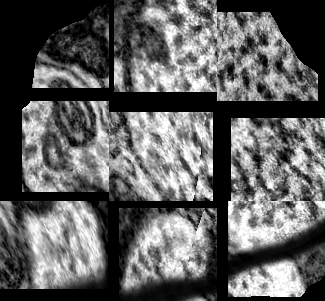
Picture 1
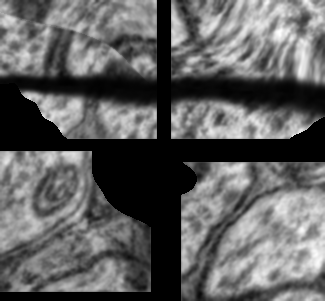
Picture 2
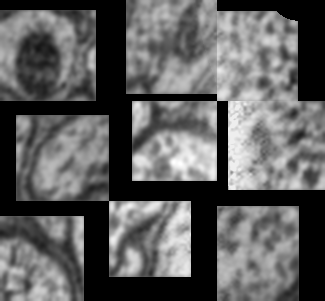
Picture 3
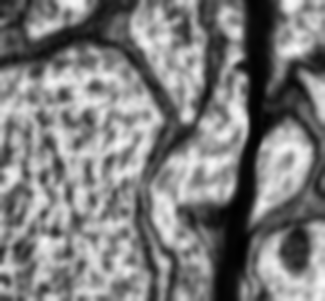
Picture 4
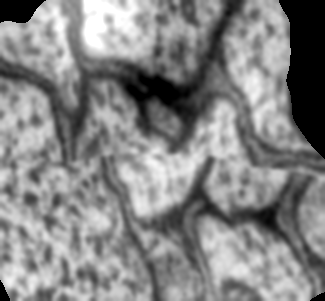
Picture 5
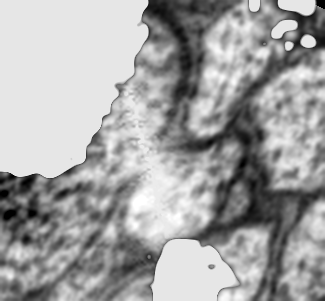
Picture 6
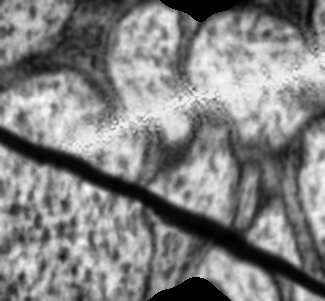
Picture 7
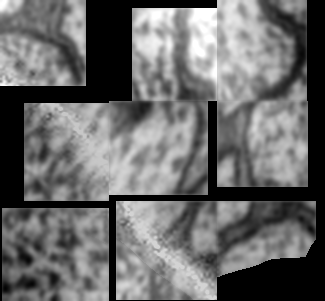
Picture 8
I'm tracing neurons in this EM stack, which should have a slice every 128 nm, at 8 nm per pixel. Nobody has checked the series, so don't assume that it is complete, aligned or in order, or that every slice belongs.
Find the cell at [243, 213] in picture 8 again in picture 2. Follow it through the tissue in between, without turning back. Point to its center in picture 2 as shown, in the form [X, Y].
[274, 238]

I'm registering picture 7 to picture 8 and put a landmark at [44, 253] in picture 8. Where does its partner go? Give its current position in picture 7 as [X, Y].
[54, 214]

